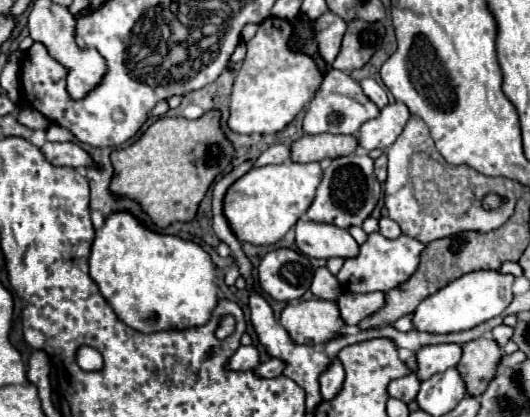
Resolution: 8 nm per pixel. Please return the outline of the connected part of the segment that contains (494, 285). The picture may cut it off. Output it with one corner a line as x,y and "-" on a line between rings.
474,271
468,273
434,295
426,297
412,313
412,327
426,333
456,333
472,329
492,317
498,317
512,301
512,275
502,275
498,271

